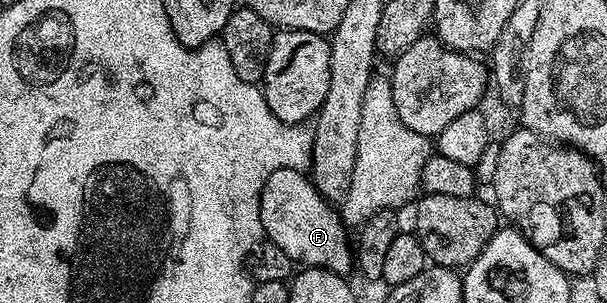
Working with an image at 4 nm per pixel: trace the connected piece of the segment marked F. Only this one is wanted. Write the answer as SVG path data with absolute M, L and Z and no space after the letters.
M279 168L270 173L260 192L259 219L265 238L297 264L329 269L347 276L354 269L354 251L339 212L321 196L311 178L299 169Z

